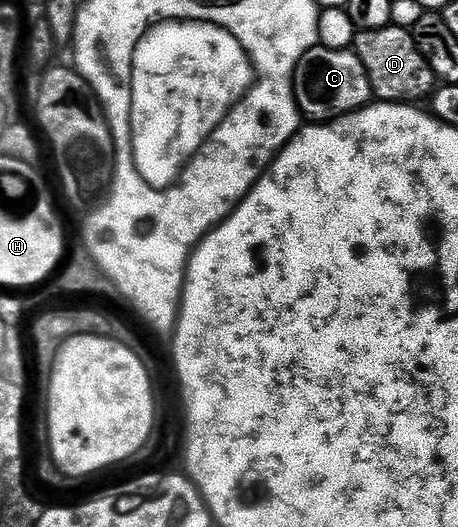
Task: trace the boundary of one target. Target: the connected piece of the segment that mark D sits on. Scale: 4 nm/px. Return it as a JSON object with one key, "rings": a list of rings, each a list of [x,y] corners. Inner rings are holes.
{"rings":[[[385,26],[383,30],[358,30],[352,47],[368,72],[370,89],[375,99],[399,104],[418,104],[421,98],[429,99],[436,89],[432,68],[420,56],[409,29]]]}

